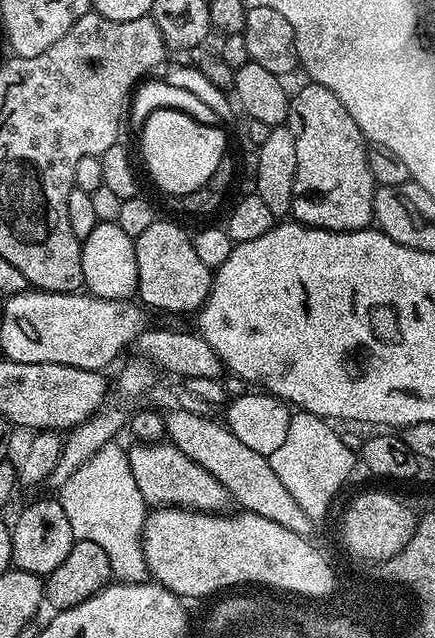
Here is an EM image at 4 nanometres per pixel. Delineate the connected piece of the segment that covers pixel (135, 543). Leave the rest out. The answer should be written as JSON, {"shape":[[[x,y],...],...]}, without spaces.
{"shape":[[[118,442],[105,444],[69,477],[57,492],[61,509],[69,517],[76,539],[93,541],[109,556],[112,576],[120,583],[146,583],[149,579],[143,552],[143,526],[149,506],[137,487],[126,454],[119,455]]]}

